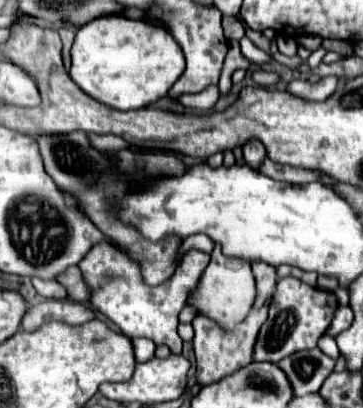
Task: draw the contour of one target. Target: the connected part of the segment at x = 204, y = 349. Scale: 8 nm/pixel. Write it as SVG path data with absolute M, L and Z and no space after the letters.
M263 306L263 310L251 310L249 316L241 324L235 326L235 330L225 332L225 330L219 330L215 326L215 322L211 322L209 318L195 316L193 348L195 348L195 360L197 360L197 384L205 386L205 384L217 382L217 380L225 378L227 374L231 374L233 370L239 370L247 364L251 364L253 362L253 346L255 346L259 330L261 330L261 324L265 320L267 320L267 306Z

